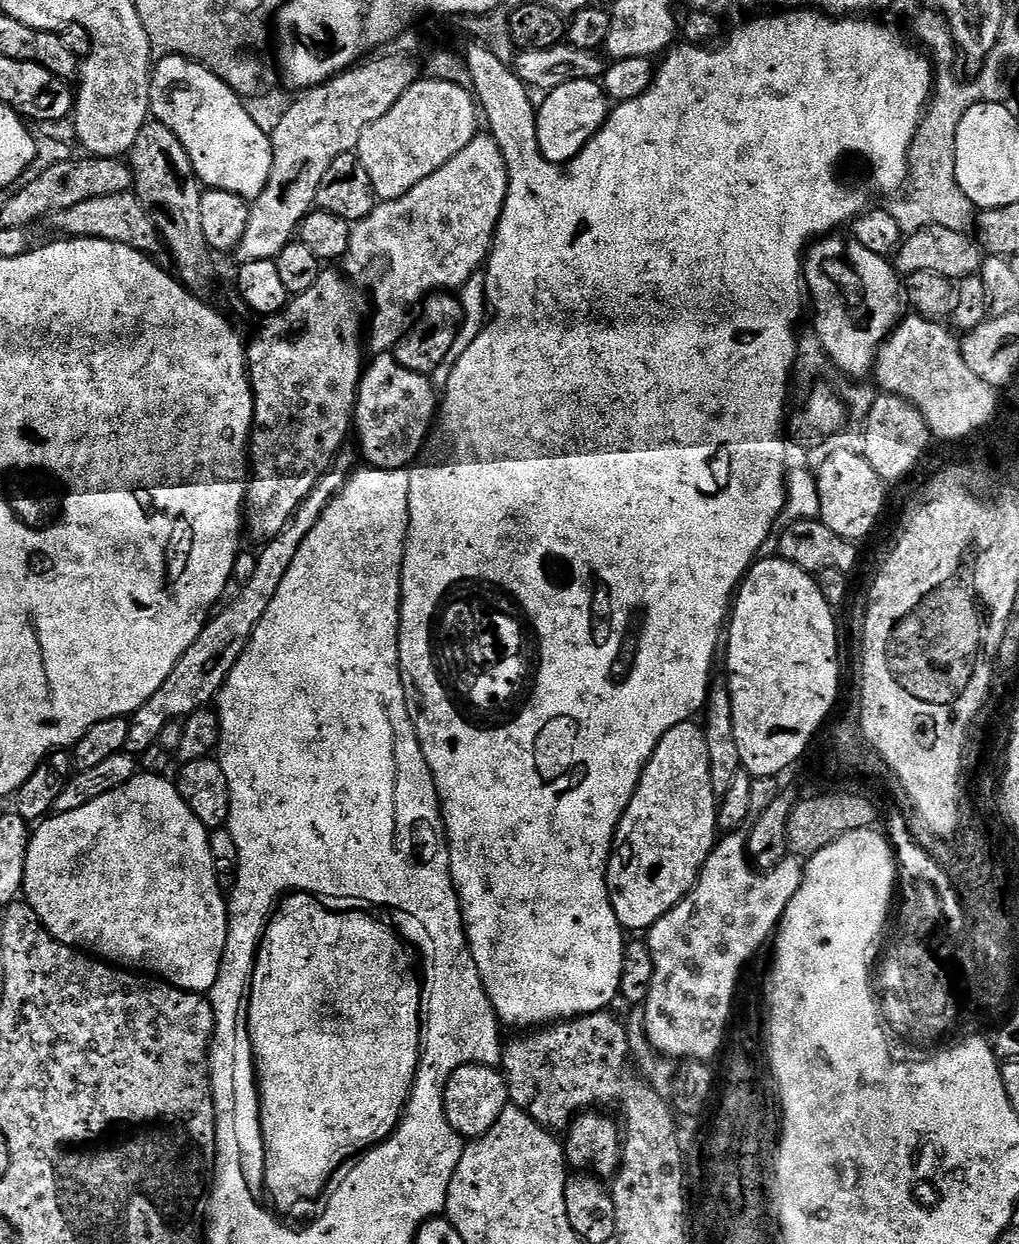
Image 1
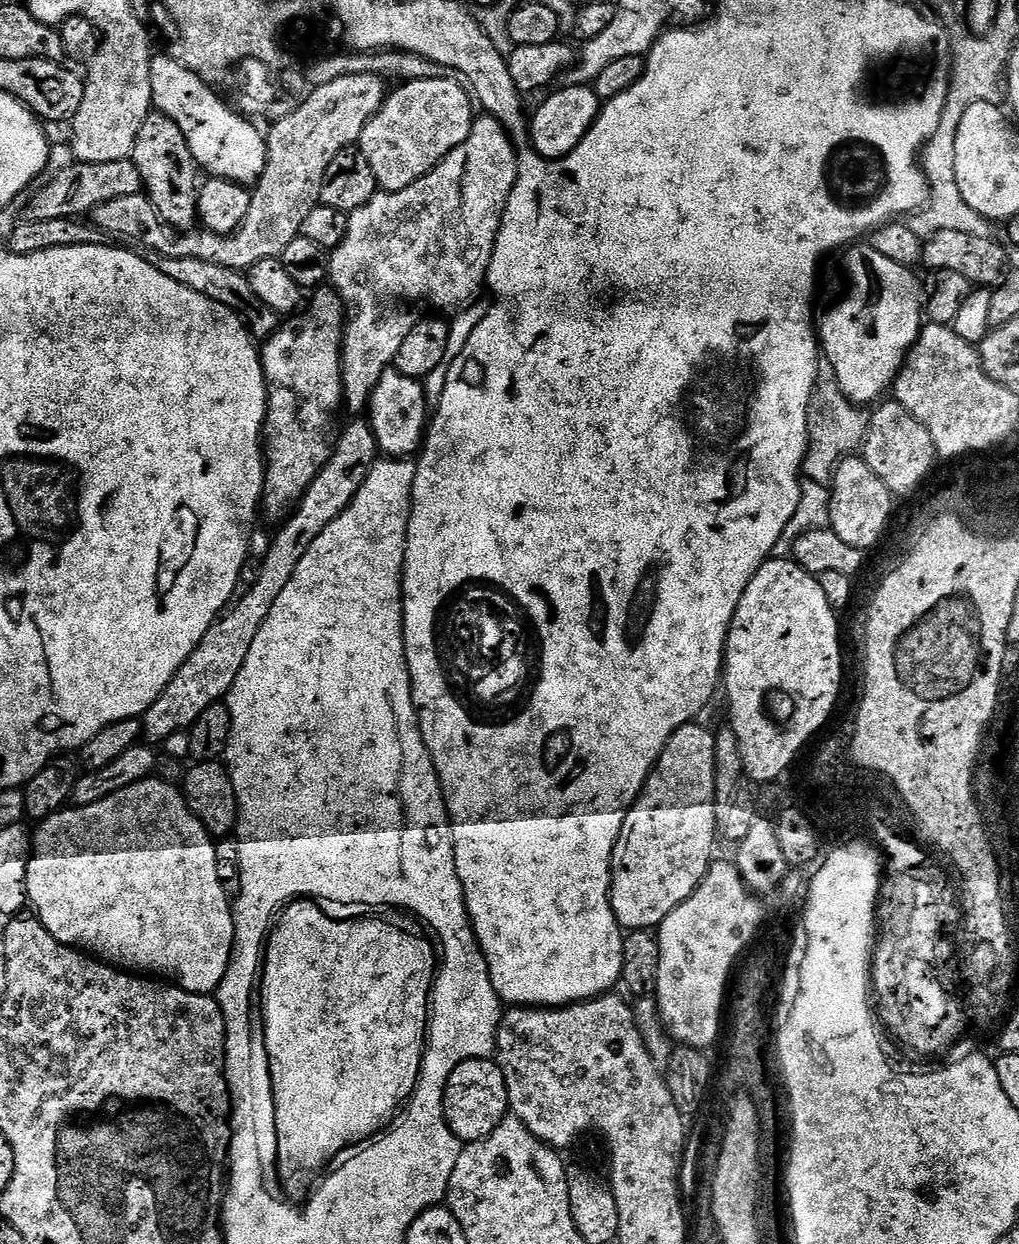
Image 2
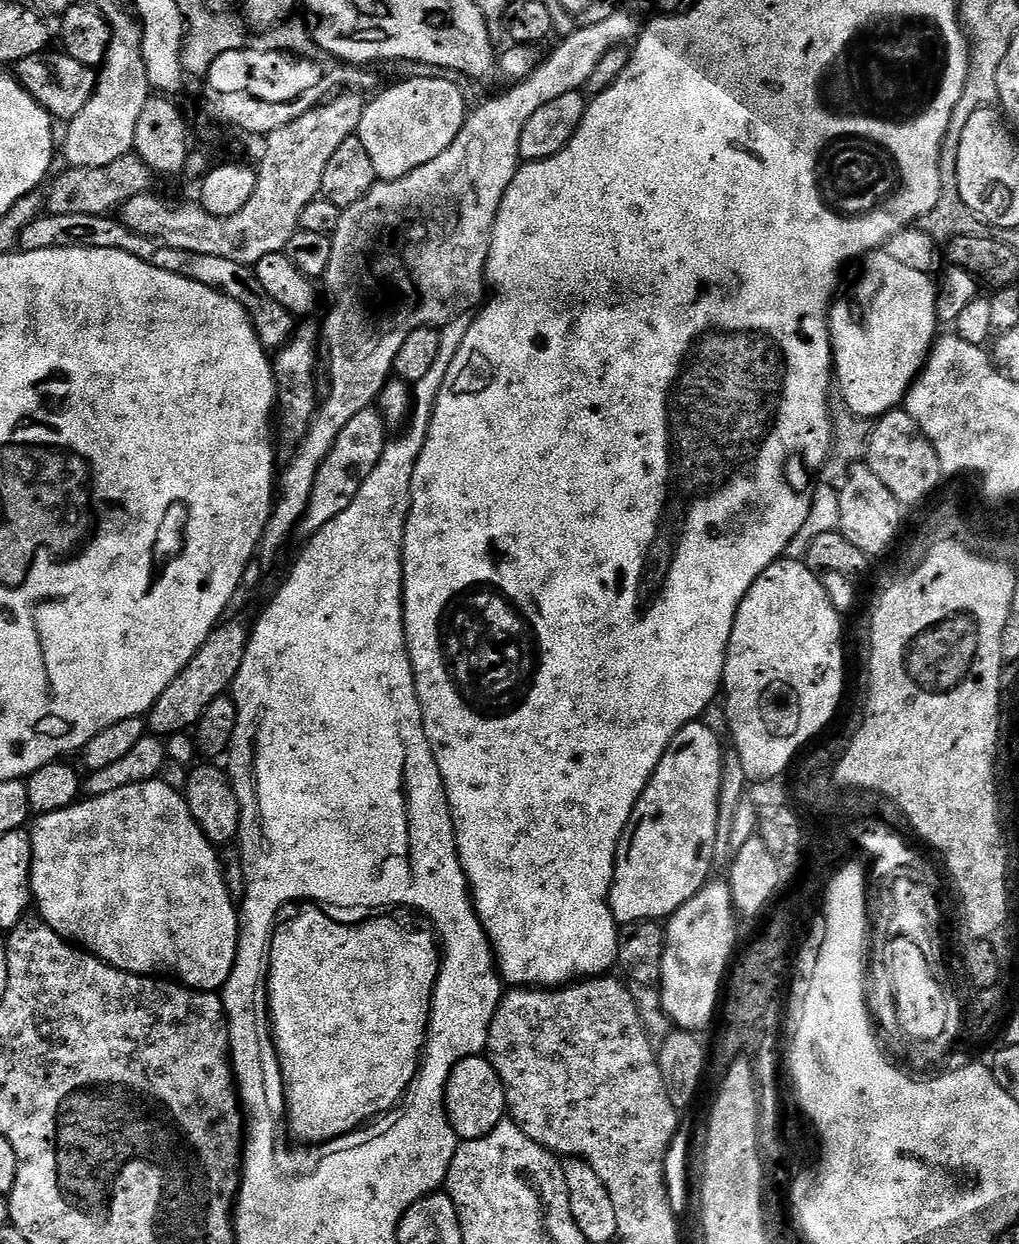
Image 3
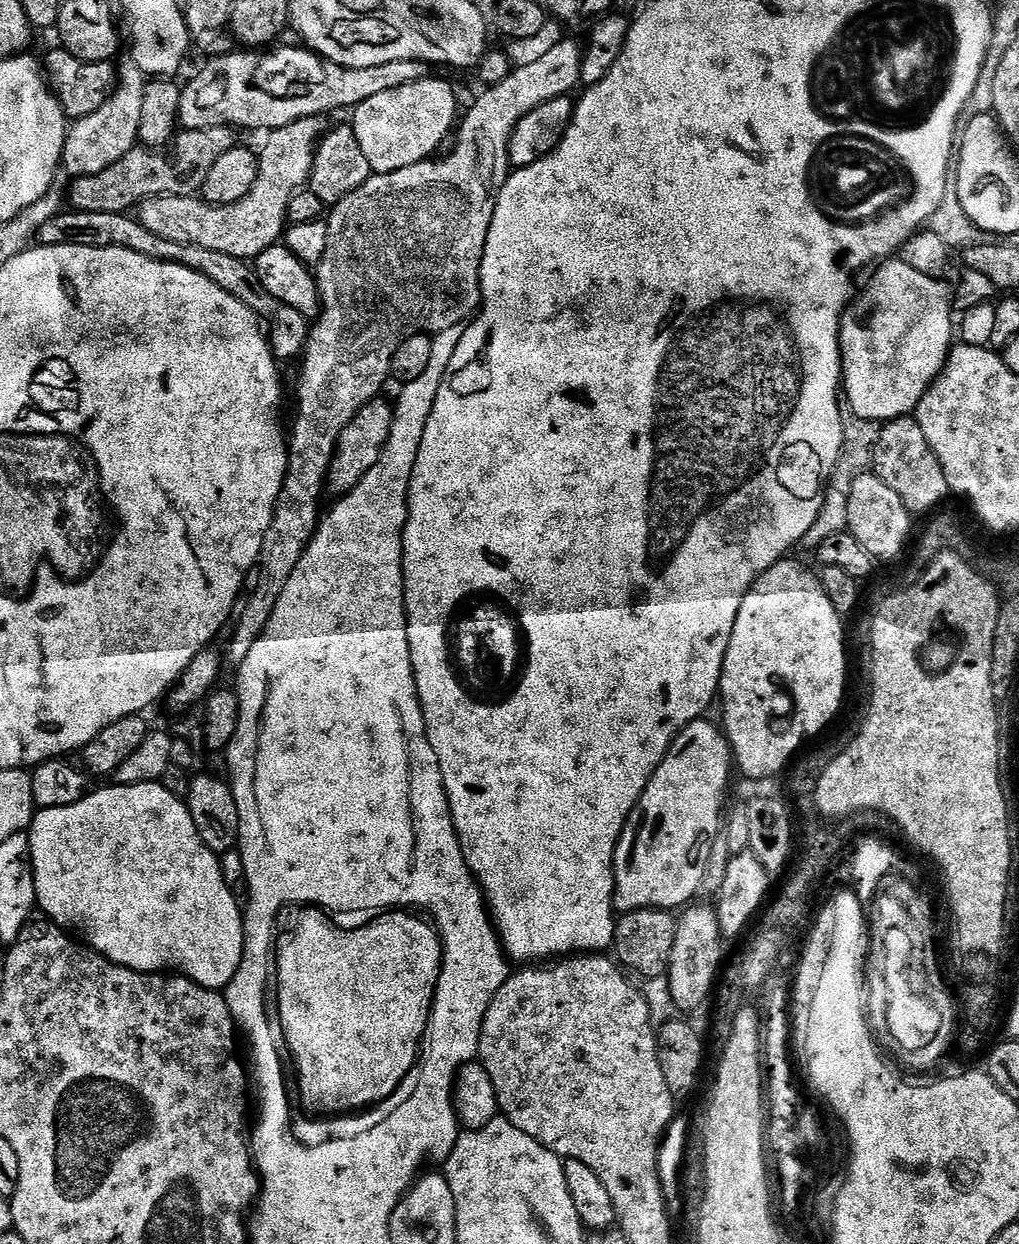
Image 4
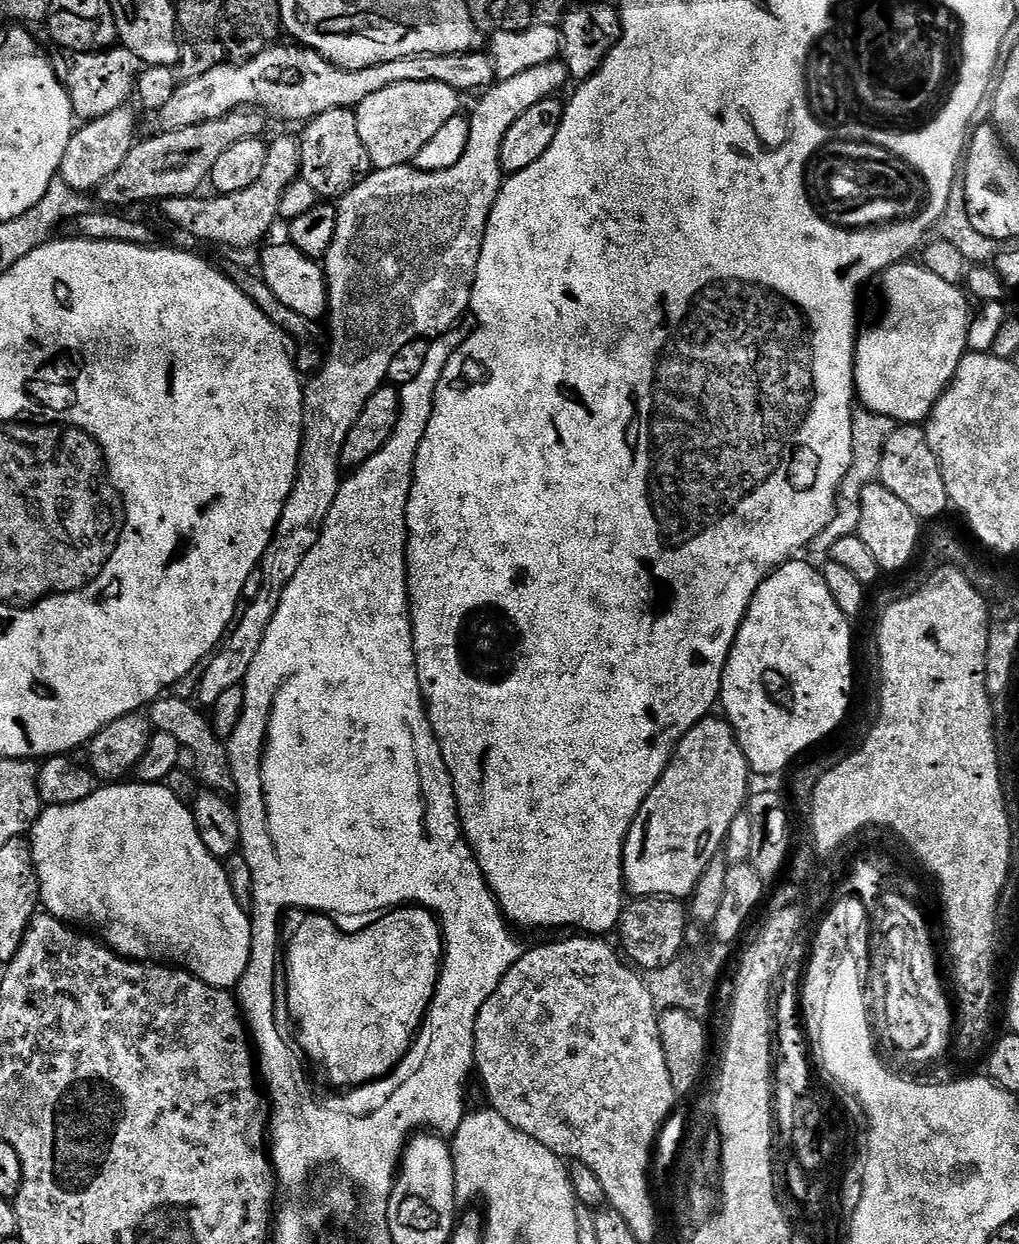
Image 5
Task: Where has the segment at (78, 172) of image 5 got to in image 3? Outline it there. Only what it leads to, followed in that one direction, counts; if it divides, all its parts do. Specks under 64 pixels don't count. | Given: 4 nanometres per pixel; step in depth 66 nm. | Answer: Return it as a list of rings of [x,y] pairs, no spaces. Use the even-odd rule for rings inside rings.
[[[107,9],[108,22],[112,26],[112,41],[108,56],[104,59],[96,78],[96,92],[82,106],[82,111],[73,120],[67,121],[68,133],[62,136],[62,152],[67,163],[74,168],[110,166],[118,158],[129,155],[134,149],[134,129],[142,106],[150,95],[146,62],[142,54],[142,32],[135,15],[127,16],[118,9]]]

